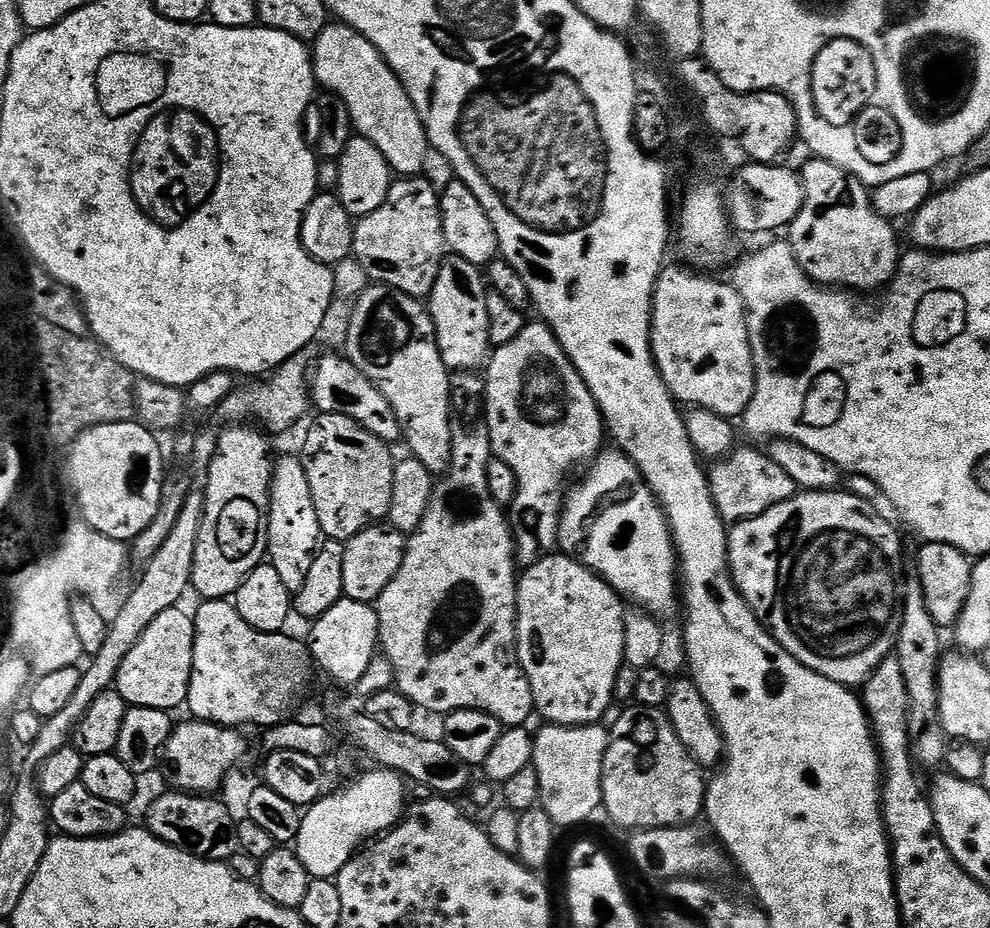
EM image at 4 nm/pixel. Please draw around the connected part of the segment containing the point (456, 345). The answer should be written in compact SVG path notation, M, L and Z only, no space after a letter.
M445 255L440 263L434 290L426 298L428 313L432 315L436 341L442 354L442 362L453 373L468 372L485 363L490 356L490 318L488 317L488 294L481 265L466 262L461 256Z

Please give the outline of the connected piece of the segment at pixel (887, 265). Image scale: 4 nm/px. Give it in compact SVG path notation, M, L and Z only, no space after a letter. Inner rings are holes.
M813 158L798 172L804 187L804 205L786 229L786 239L794 258L802 270L815 284L851 290L856 294L872 294L875 288L883 289L892 283L896 276L896 267L900 265L902 247L896 241L893 221L878 214L872 205L869 189L857 177L852 176L834 162Z

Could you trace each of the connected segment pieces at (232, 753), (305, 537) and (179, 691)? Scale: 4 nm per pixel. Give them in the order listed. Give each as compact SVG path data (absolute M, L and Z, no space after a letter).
M188 718L185 724L177 723L164 747L163 767L168 767L168 780L173 789L193 794L212 794L244 760L248 744L243 731L223 724L207 724L204 720Z
M299 455L277 459L272 469L266 556L274 570L278 570L288 592L295 594L302 590L302 582L306 582L306 573L310 571L310 562L314 562L321 543L318 510L314 510L314 502L310 498L310 482L306 478L303 459Z
M177 606L158 614L150 626L146 626L146 634L138 638L134 650L122 658L122 666L116 675L115 691L122 694L122 698L134 708L162 708L173 710L188 699L188 687L192 677L192 663L194 662L194 626L195 619L183 612L183 607Z

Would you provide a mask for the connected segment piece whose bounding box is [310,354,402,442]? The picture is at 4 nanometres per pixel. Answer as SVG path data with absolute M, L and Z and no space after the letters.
M326 355L330 356L322 357L317 364L315 361L310 372L310 400L315 411L317 413L346 414L350 418L354 418L354 422L358 422L366 430L370 430L370 434L374 434L379 440L399 441L402 436L400 423L390 402L386 402L386 394L382 394L382 390L378 390L378 386L374 386L374 382L370 382L370 378L366 378L366 374L362 374L362 370L358 370L358 366L350 363L347 355Z

